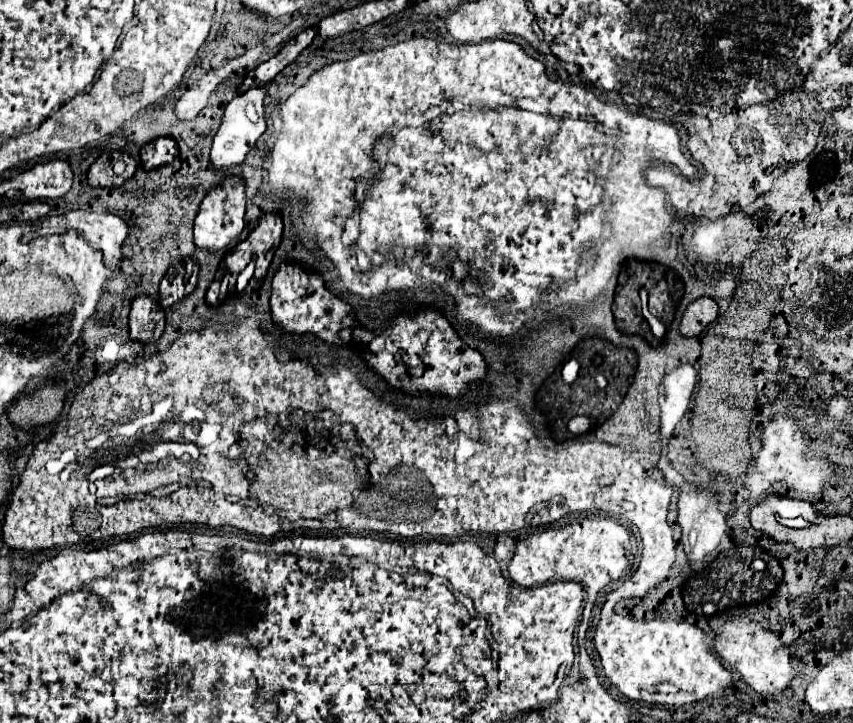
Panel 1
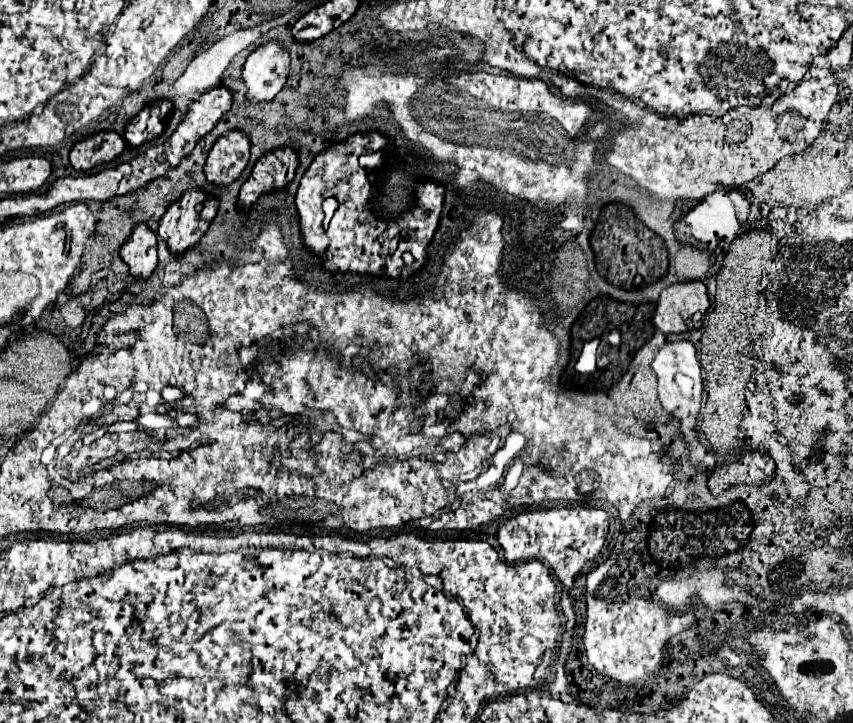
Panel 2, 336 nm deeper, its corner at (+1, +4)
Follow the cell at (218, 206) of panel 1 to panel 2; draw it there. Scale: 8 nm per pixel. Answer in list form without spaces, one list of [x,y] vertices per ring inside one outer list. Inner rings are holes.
[[[241,132],[223,134],[211,148],[205,176],[211,184],[233,184],[245,170],[249,160],[249,140]]]

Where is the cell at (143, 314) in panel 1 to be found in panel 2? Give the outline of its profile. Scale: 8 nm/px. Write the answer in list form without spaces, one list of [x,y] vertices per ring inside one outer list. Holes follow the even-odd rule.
[[[139,224],[127,244],[121,248],[121,258],[129,266],[131,276],[149,278],[157,266],[157,236],[145,224]]]

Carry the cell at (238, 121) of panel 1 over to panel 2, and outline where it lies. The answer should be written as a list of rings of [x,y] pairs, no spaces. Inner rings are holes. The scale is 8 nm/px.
[[[269,42],[249,54],[243,66],[243,82],[247,88],[247,100],[253,104],[271,102],[287,80],[289,54],[277,44]]]

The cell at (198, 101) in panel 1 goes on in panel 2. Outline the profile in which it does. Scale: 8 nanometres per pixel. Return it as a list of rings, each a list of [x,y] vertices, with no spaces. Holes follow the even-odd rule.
[[[249,28],[249,30],[237,30],[237,32],[233,32],[231,36],[227,36],[227,38],[223,38],[223,40],[219,40],[219,42],[215,42],[211,48],[207,48],[205,52],[201,52],[199,56],[195,56],[191,62],[189,62],[189,66],[187,66],[187,70],[183,72],[183,76],[175,82],[175,90],[179,92],[179,94],[183,94],[183,96],[191,96],[191,98],[197,98],[201,96],[208,90],[211,90],[216,87],[228,87],[225,84],[225,76],[227,76],[227,68],[231,66],[231,62],[237,58],[237,56],[243,56],[243,52],[245,52],[245,48],[249,46],[249,44],[253,44],[259,35],[266,35],[265,31],[261,33],[259,28]]]

